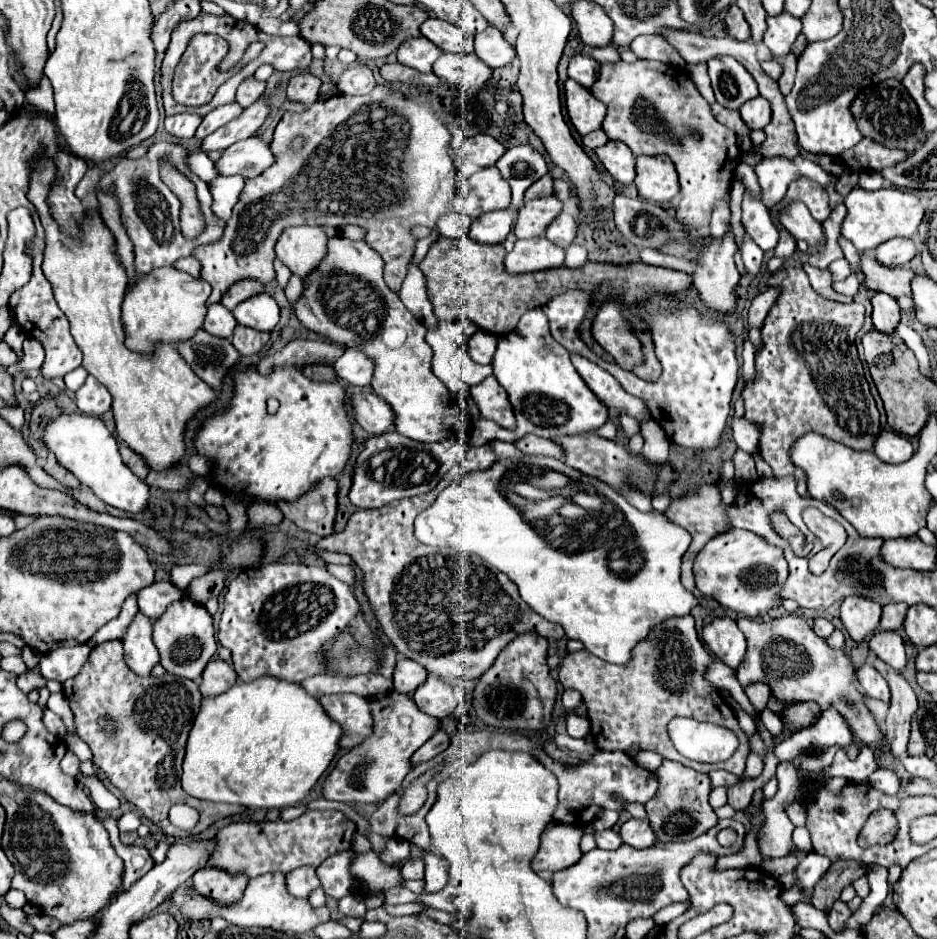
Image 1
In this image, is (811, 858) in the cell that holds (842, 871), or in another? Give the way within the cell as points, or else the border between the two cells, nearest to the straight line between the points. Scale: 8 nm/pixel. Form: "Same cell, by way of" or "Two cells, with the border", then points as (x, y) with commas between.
Two cells, with the border (810, 896), (817, 882), (829, 870), (830, 863)

